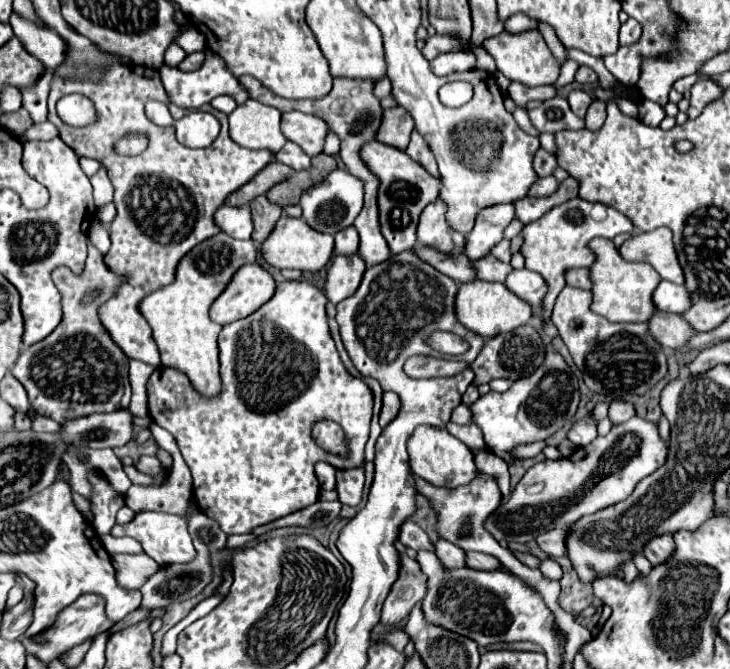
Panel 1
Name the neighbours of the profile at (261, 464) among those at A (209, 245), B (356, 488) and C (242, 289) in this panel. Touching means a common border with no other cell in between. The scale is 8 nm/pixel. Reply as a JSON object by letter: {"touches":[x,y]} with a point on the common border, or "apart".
{"A":{"touches":[190,380]},"B":{"touches":[349,467]},"C":{"touches":[254,310]}}

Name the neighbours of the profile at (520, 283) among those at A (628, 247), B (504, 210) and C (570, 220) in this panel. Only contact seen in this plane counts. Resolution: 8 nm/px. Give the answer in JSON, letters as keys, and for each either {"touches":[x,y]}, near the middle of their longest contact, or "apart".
{"A":"apart","B":"apart","C":{"touches":[544,283]}}

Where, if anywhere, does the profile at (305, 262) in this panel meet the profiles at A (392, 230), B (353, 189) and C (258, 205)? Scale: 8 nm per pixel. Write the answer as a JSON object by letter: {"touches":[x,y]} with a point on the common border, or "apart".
{"A":"apart","B":{"touches":[315,229]},"C":{"touches":[272,228]}}

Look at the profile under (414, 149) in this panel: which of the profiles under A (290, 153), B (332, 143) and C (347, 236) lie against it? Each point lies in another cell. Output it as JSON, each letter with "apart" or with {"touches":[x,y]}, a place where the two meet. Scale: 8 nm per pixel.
{"A":"apart","B":"apart","C":"apart"}

